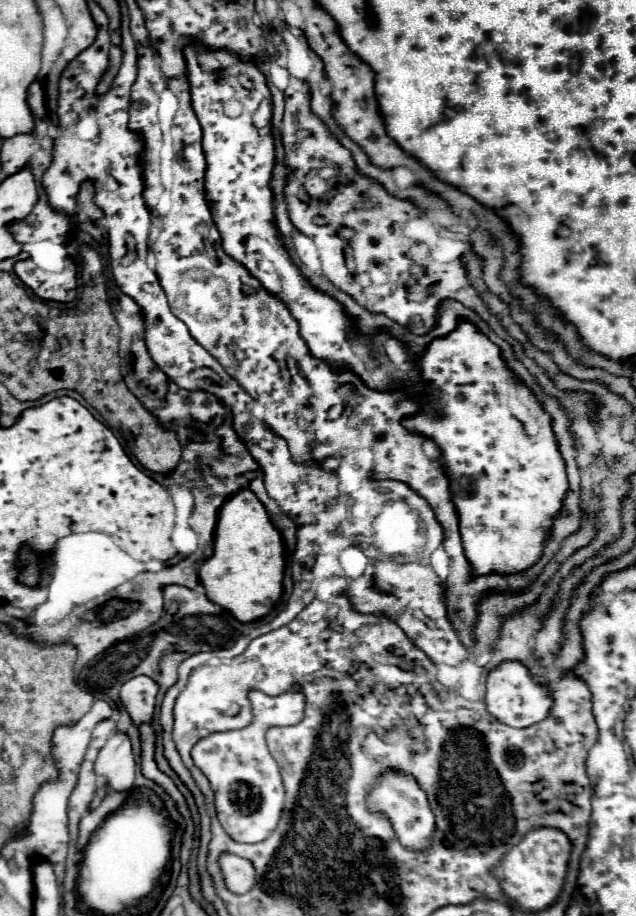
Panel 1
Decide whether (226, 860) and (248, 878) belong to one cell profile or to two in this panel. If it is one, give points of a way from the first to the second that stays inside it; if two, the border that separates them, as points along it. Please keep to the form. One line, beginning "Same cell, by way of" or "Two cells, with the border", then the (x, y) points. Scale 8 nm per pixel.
Same cell, by way of (238, 863)

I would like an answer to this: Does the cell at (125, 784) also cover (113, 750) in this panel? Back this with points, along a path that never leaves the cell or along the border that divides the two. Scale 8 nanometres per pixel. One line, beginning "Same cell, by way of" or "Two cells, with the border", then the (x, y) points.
Same cell, by way of (118, 767)

